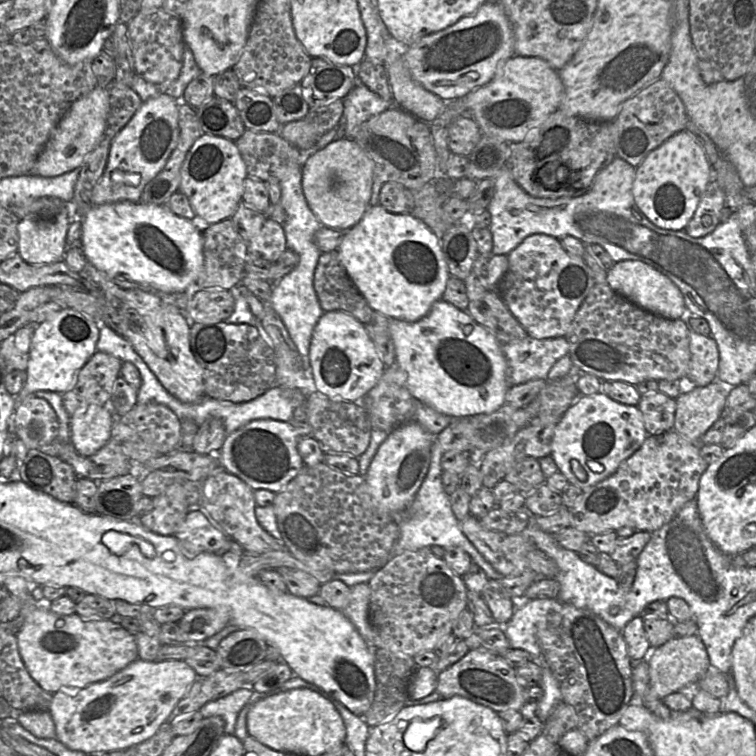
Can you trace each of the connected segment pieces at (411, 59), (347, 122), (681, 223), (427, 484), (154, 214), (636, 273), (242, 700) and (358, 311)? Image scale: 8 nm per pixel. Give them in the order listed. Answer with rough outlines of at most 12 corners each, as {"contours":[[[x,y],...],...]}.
{"contours":[[[499,3],[404,48],[442,100],[490,82],[515,55]],[[357,82],[343,99],[345,138],[394,105]],[[686,130],[636,167],[655,226],[684,230],[713,178]],[[434,437],[430,465],[406,511],[393,556],[457,546],[489,579],[497,572],[461,530],[441,479]],[[164,205],[92,206],[98,270],[165,293],[195,286],[203,235]],[[622,260],[606,283],[666,319],[687,315],[679,288],[645,262]],[[247,685],[223,698],[206,703],[204,718],[221,717],[224,733],[235,732],[238,715],[254,691]],[[337,250],[321,253],[313,286],[324,312],[364,325],[374,310]]]}

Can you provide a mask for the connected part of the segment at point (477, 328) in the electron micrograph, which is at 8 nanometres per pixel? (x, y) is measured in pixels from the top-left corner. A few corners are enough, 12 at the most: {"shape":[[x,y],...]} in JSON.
{"shape":[[440,299],[389,318],[420,402],[490,414],[510,385],[502,344]]}

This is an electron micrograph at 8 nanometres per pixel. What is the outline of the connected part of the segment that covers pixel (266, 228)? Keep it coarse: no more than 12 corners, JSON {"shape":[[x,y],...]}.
{"shape":[[266,218],[247,244],[250,256],[276,262],[287,250],[281,224]]}

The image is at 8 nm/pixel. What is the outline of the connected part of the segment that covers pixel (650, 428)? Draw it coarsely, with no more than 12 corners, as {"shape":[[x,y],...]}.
{"shape":[[658,391],[642,395],[648,436],[674,429],[676,400]]}

